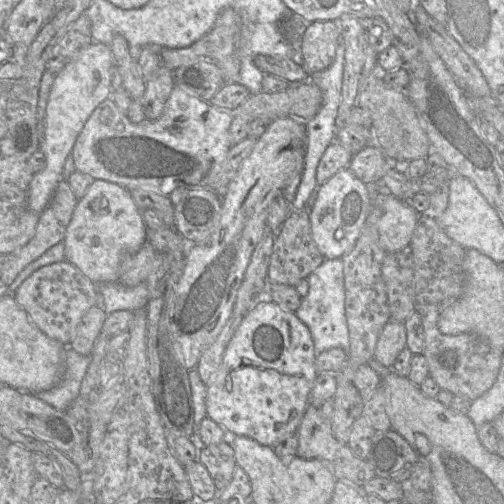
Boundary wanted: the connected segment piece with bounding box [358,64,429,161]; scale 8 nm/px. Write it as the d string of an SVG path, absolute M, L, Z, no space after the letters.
M378 64L370 76L362 82L358 97L358 105L367 109L372 119L370 131L370 146L382 150L386 157L395 160L426 159L429 150L429 140L422 128L415 109L408 99L405 90L396 90L385 84L383 78L386 71Z

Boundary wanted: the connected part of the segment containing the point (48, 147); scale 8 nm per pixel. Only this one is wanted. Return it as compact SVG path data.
M93 42L55 75L45 111L44 134L39 150L46 157L45 168L35 173L28 193L32 211L41 214L47 207L58 183L62 180L64 164L71 154L77 137L95 108L111 96L111 74L114 57L110 45Z

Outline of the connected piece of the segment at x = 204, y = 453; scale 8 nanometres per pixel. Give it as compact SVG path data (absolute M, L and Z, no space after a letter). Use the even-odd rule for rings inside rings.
M222 441L204 445L197 450L197 459L206 467L217 489L223 489L230 483L237 466L230 443Z

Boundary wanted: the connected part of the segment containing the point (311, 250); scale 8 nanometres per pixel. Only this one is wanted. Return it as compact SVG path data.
M307 208L292 209L279 232L275 233L275 242L268 267L269 284L285 284L295 287L316 270L323 261L324 257L312 238L310 211Z

